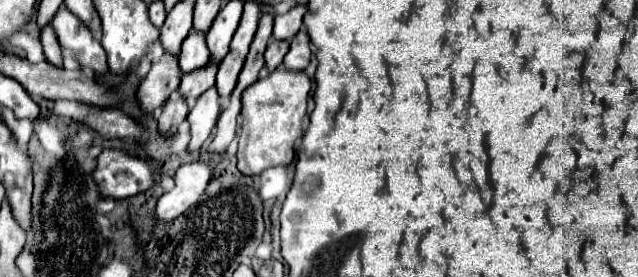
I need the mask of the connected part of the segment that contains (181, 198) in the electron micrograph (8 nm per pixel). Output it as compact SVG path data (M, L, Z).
M195 161L179 167L173 177L175 187L165 193L155 205L155 217L161 221L173 221L181 213L185 213L203 195L211 173L211 165L205 161Z

